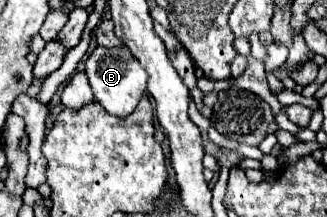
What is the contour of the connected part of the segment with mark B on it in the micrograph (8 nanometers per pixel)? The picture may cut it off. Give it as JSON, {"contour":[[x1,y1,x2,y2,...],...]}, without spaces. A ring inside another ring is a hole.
{"contour":[[96,47,84,63,84,71,90,83,90,89,94,93,94,99,110,113,116,117,126,117,130,115,138,101,142,99,142,95,146,93,146,81,148,81,148,73,142,69,142,65,138,65,138,61,132,57,132,53,126,47]]}

